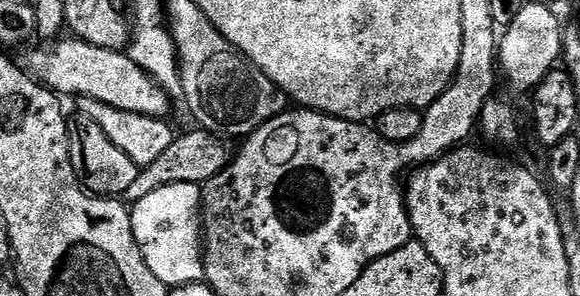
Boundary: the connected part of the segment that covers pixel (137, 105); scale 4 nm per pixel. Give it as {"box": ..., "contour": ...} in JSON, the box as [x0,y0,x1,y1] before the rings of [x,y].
{"box":[29,37,172,119],"contour":[[[67,37],[59,42],[51,45],[56,47],[51,47],[48,51],[33,52],[31,67],[29,66],[30,74],[56,95],[75,95],[79,99],[101,101],[105,105],[113,105],[113,109],[154,119],[167,119],[170,116],[172,100],[167,92],[137,66],[130,54],[101,49],[74,37]]]}

